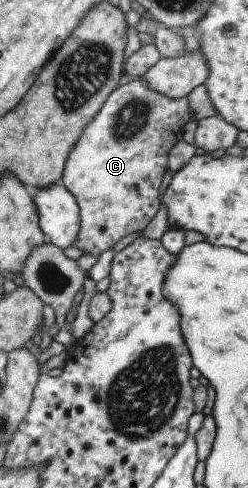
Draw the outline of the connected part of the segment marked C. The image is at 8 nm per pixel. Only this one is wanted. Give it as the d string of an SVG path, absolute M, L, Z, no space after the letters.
M143 79L135 80L129 84L120 86L109 100L106 102L106 105L101 112L92 120L92 123L89 123L89 126L85 128L84 135L79 139L79 142L75 145L73 152L71 153L70 159L68 160L68 165L66 166L66 171L64 172L64 177L62 182L65 183L65 186L68 186L70 191L73 191L73 194L76 195L77 200L80 202L82 208L82 229L80 232L80 242L75 243L74 246L80 248L85 252L85 254L96 254L101 256L103 252L107 252L109 248L113 248L117 242L121 242L125 236L129 234L135 234L135 232L145 232L149 228L149 224L153 222L153 218L161 212L161 189L164 184L164 172L165 166L167 166L167 156L171 152L173 146L185 126L185 122L190 120L191 112L189 112L189 106L187 106L187 97L180 99L170 99L164 96L161 96L161 93L154 91L147 84L147 81Z

